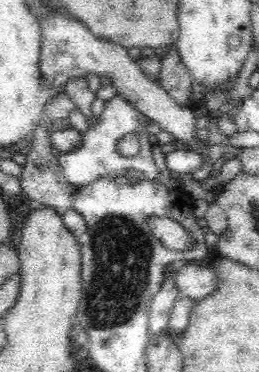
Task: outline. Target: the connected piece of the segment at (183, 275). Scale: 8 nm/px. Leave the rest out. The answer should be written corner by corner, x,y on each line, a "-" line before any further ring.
181,263
179,271
175,271
173,277
175,277
175,287
179,289
179,295
189,297
193,301
201,301
217,287
217,281
211,269
205,269
197,263
185,263
185,265

